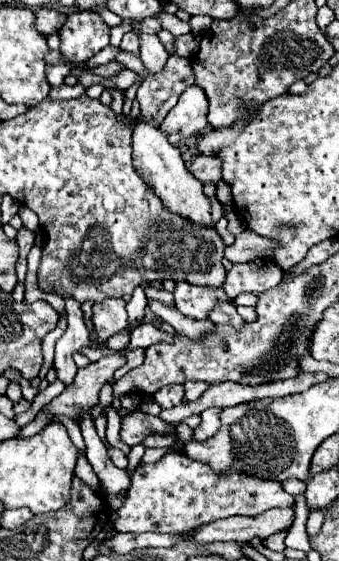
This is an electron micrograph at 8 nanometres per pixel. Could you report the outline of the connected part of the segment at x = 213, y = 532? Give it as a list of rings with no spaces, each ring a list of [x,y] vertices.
[[[293,506],[289,508],[269,508],[259,516],[235,516],[225,518],[223,522],[211,522],[193,530],[193,538],[197,542],[215,542],[215,540],[237,540],[247,542],[255,536],[267,538],[275,532],[291,528],[295,520]]]

